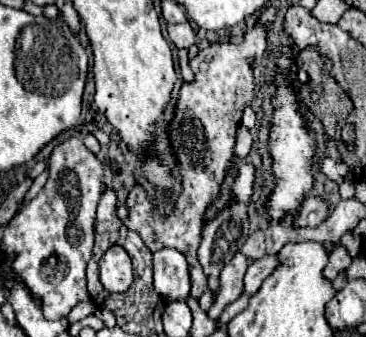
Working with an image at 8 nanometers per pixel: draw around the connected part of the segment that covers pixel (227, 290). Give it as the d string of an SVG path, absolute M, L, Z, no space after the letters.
M236 252L234 258L222 268L222 272L220 272L220 290L218 290L218 296L216 296L214 304L208 310L208 316L212 320L216 320L222 314L226 304L234 302L242 294L242 288L244 288L242 278L246 274L246 268L248 268L248 260L242 252Z

